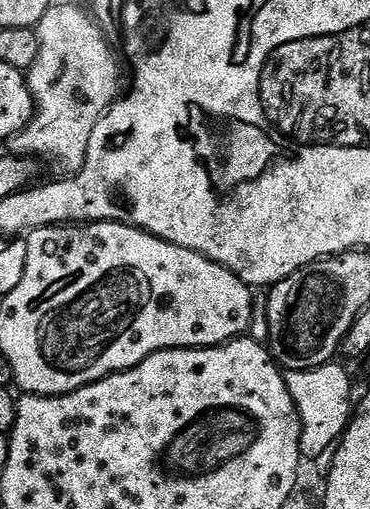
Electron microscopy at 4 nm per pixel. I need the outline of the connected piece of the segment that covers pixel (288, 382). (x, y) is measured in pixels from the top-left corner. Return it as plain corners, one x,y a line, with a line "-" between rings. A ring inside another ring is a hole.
332,360
312,370
283,370
285,388
289,388
289,396
293,396
293,404
297,408
297,416
301,420
301,444
299,452
305,458
324,457
323,453
330,451
342,439
347,426
351,423
353,413
353,398
351,402
351,374
342,366
339,360

